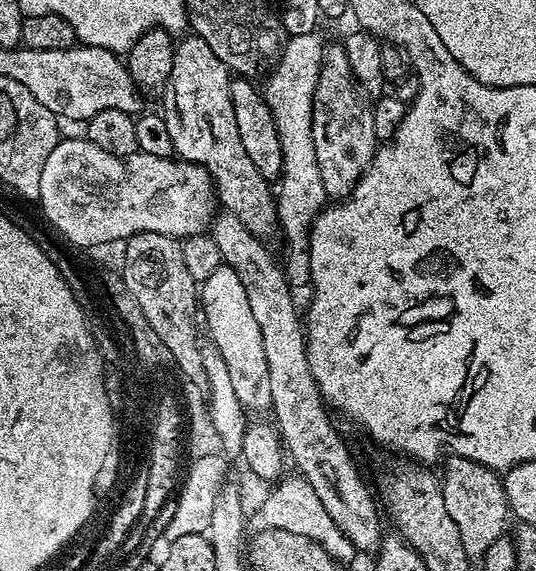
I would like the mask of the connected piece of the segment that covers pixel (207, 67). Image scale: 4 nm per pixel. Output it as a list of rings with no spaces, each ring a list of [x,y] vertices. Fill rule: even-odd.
[[[195,36],[185,38],[183,37],[181,39],[183,42],[179,41],[174,47],[172,72],[168,76],[165,91],[161,95],[163,98],[160,113],[163,120],[167,122],[169,135],[172,136],[174,154],[179,159],[202,166],[209,171],[215,182],[215,189],[221,205],[227,211],[238,216],[249,232],[259,236],[277,235],[280,230],[278,208],[275,195],[272,193],[271,183],[264,176],[260,176],[260,172],[256,172],[256,164],[252,164],[248,152],[244,152],[244,144],[240,144],[240,132],[236,129],[236,116],[230,96],[232,73],[229,67],[216,58],[215,53],[208,48],[208,44],[204,40]]]

